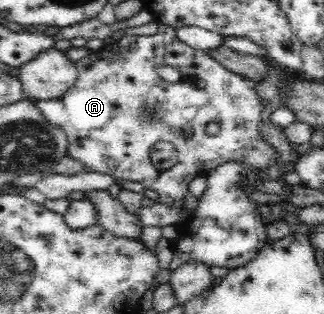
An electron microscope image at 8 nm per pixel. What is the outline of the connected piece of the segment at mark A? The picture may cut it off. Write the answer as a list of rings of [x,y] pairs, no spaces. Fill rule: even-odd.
[[[159,24],[156,35],[141,37],[125,34],[119,41],[107,40],[102,49],[76,61],[75,69],[78,77],[74,87],[70,87],[60,98],[44,101],[24,97],[22,101],[34,105],[36,112],[42,114],[48,123],[64,130],[67,157],[82,163],[84,173],[108,174],[116,181],[138,181],[144,188],[156,191],[156,203],[183,210],[190,182],[201,175],[207,177],[210,171],[226,162],[242,162],[245,165],[247,173],[241,187],[248,193],[255,191],[257,184],[265,180],[264,173],[260,172],[267,172],[271,164],[280,163],[278,151],[261,135],[261,125],[264,123],[262,111],[266,105],[257,94],[258,82],[230,72],[204,50],[187,47],[176,38],[172,27]],[[164,64],[178,69],[180,79],[177,83],[168,83],[156,74],[156,67]],[[210,121],[220,125],[221,131],[216,136],[210,136],[204,130]],[[159,141],[172,143],[178,151],[178,163],[167,171],[158,171],[152,165],[153,147]]]

